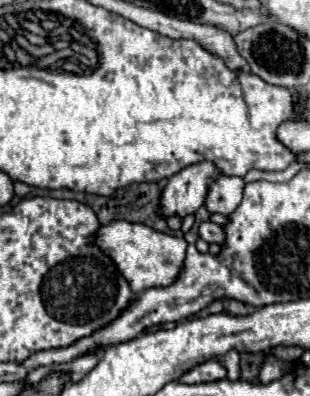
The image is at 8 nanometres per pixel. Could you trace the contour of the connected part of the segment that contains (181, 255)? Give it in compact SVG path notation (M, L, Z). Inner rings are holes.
M114 220L108 226L100 226L100 244L104 244L104 252L112 256L134 294L142 294L148 288L164 288L174 284L186 258L186 240L182 236L162 234L144 224L130 224L124 220Z

